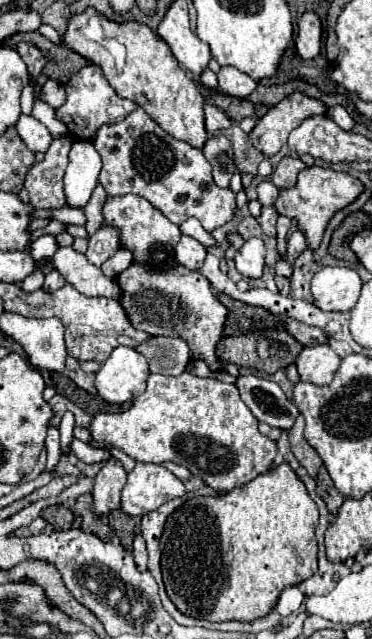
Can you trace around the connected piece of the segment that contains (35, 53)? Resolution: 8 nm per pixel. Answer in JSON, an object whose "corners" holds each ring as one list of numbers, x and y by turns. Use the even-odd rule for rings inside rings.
{"corners":[[20,41,20,43,16,45,16,51,18,51,20,57,26,61,28,71,30,71,30,77,32,77,32,81,36,83,36,79,42,75,42,69,44,69,44,65,46,65,46,55,44,55,44,51,42,51,38,45,28,43,28,41]]}

